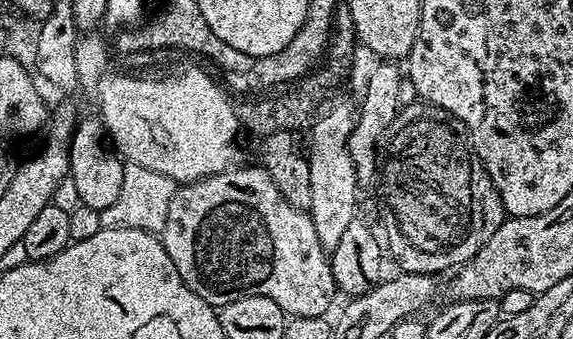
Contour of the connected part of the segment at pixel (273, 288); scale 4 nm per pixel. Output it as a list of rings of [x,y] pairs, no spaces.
[[[259,164],[239,166],[223,170],[221,174],[212,174],[209,178],[199,178],[196,182],[185,182],[177,185],[174,196],[170,200],[170,212],[166,212],[162,241],[166,252],[170,252],[170,260],[174,260],[174,268],[178,268],[178,276],[182,276],[184,283],[214,308],[230,304],[230,300],[242,300],[242,296],[270,296],[270,300],[274,300],[274,304],[278,304],[278,308],[282,308],[285,315],[294,318],[302,316],[325,317],[329,313],[327,310],[332,306],[332,297],[337,297],[338,291],[332,271],[332,259],[329,251],[322,248],[322,240],[318,240],[318,232],[314,229],[312,215],[308,213],[307,209],[290,204],[286,200],[286,196],[282,196],[282,192],[278,192],[274,180],[270,180],[270,176],[264,171],[263,166]]]

